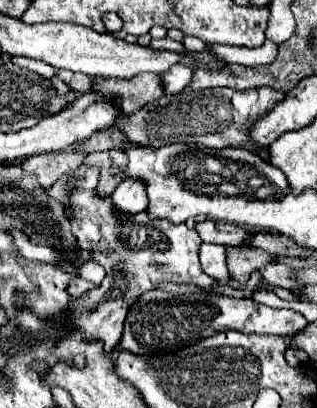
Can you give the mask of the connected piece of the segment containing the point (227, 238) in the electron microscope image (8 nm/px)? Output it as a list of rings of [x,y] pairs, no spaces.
[[[205,220],[205,222],[197,222],[195,230],[203,242],[221,244],[221,246],[239,246],[249,238],[249,232],[245,228],[229,222]]]

